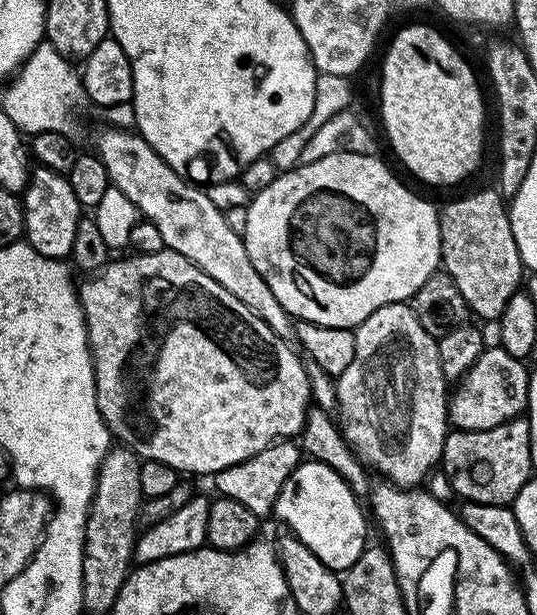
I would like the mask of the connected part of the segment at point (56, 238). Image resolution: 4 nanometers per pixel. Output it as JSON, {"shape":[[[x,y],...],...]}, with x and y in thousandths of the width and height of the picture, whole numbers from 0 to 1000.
{"shape":[[[63,275],[54,301],[43,311],[43,333],[47,337],[45,392],[84,420],[127,421],[134,415],[140,397],[140,371],[147,371],[147,358],[155,351],[155,338],[147,325],[140,325],[140,312],[132,312],[127,288],[104,283],[99,276]]]}

